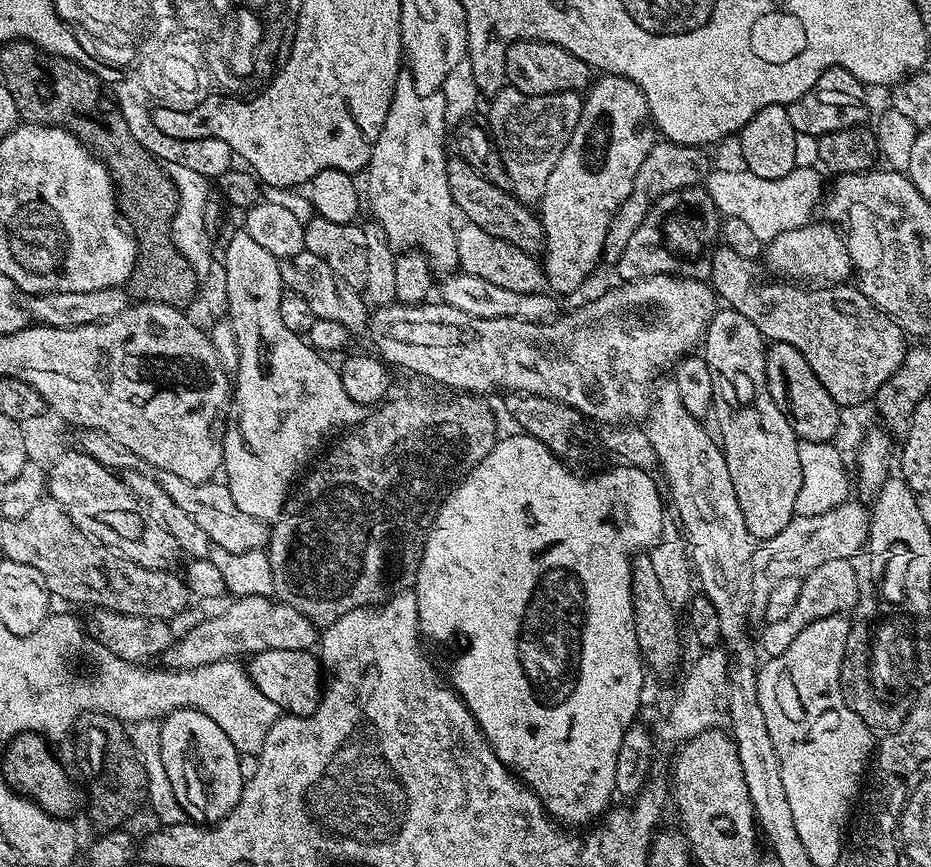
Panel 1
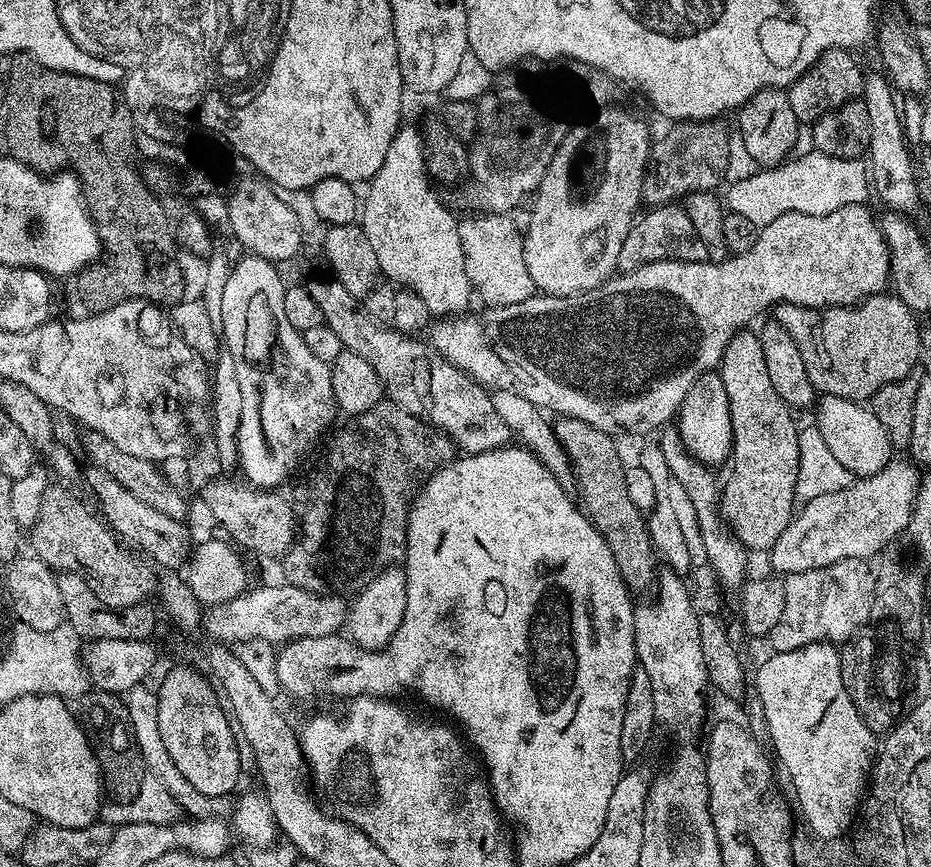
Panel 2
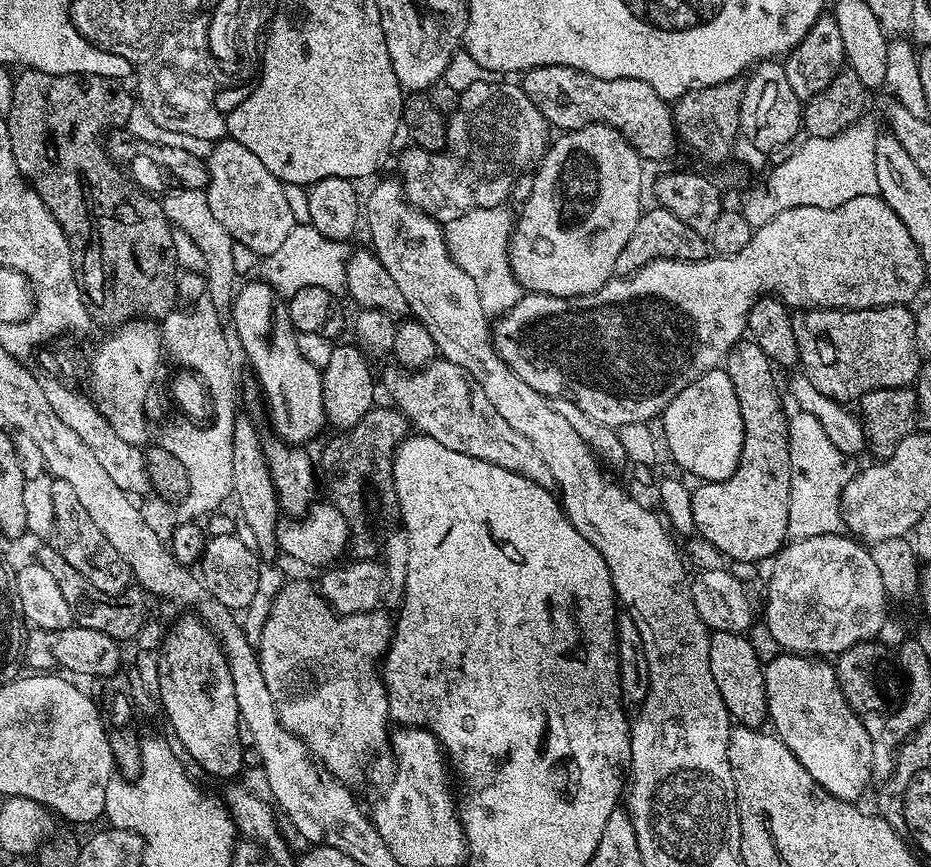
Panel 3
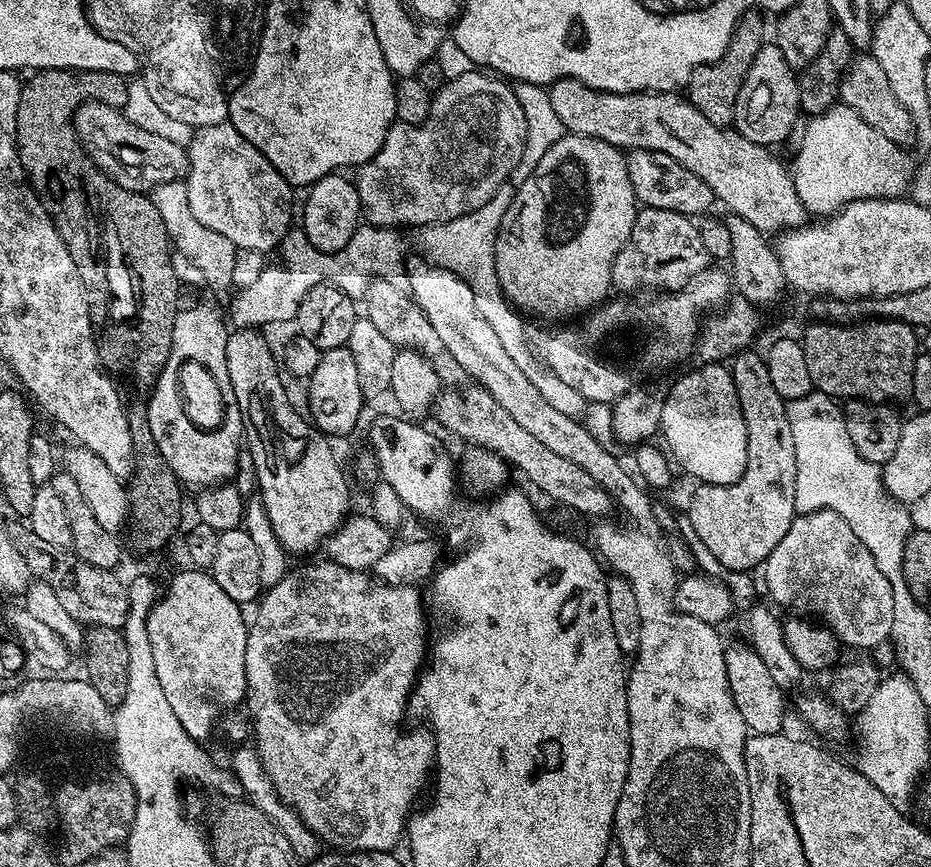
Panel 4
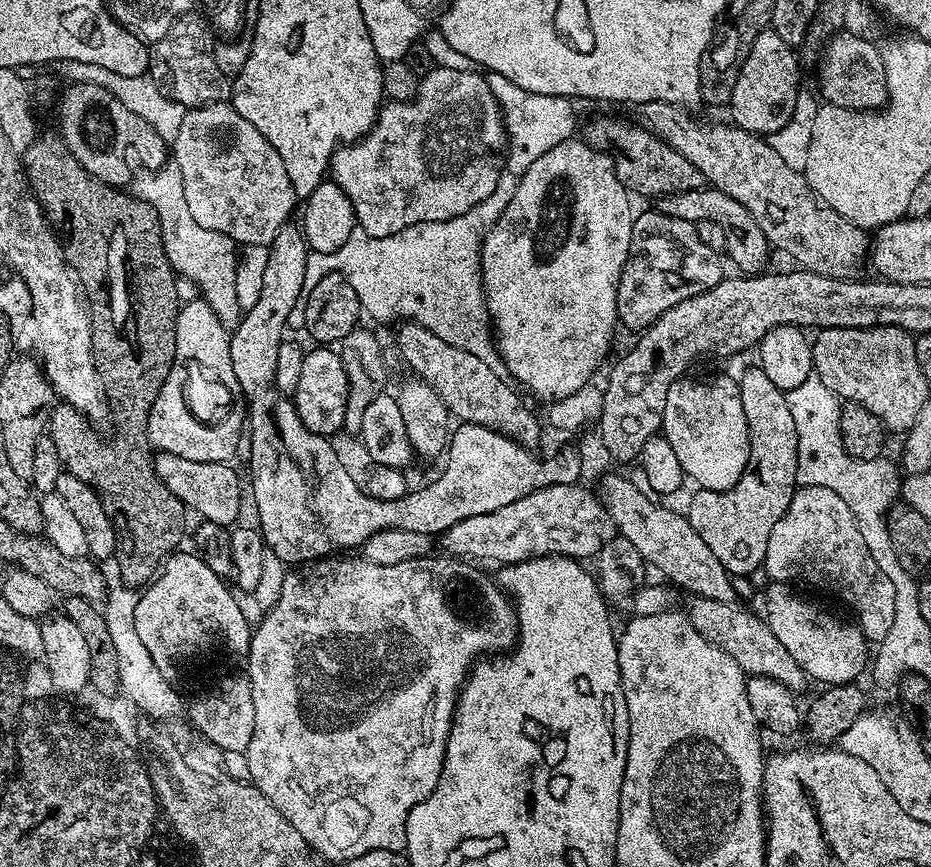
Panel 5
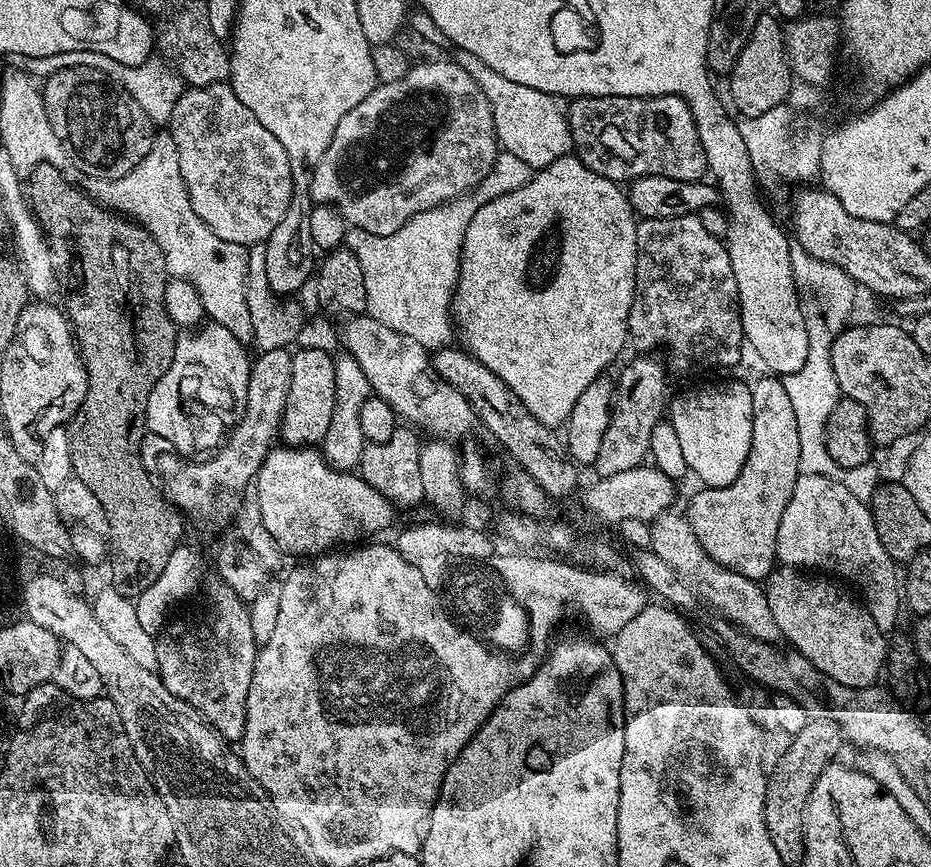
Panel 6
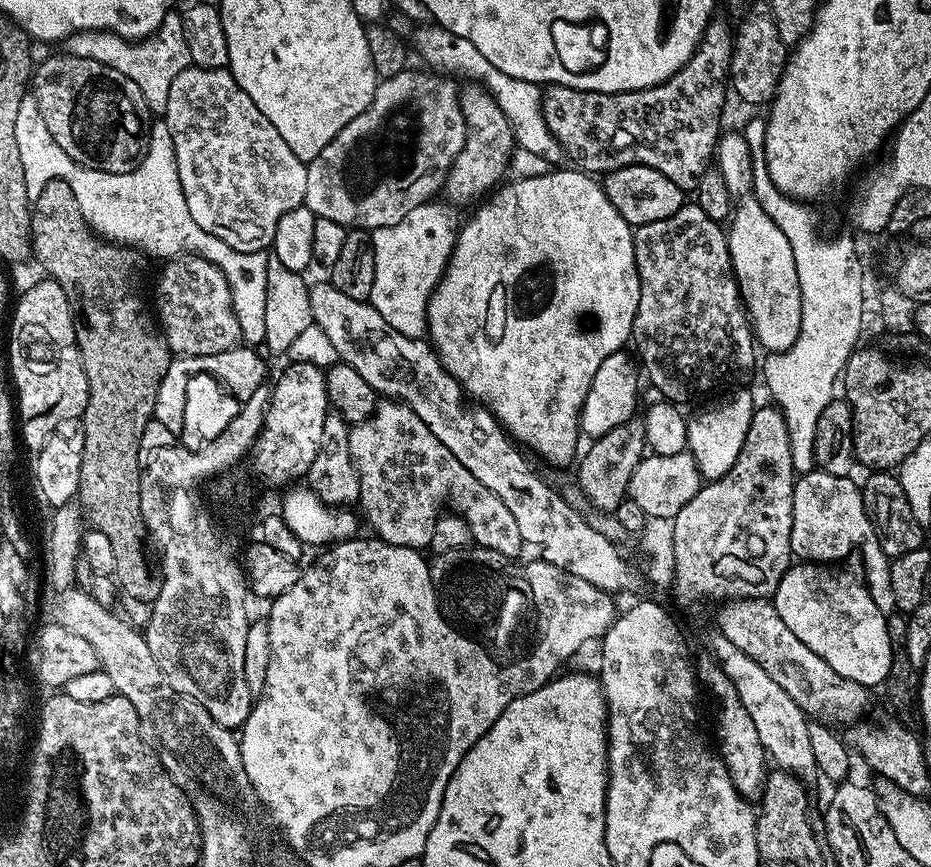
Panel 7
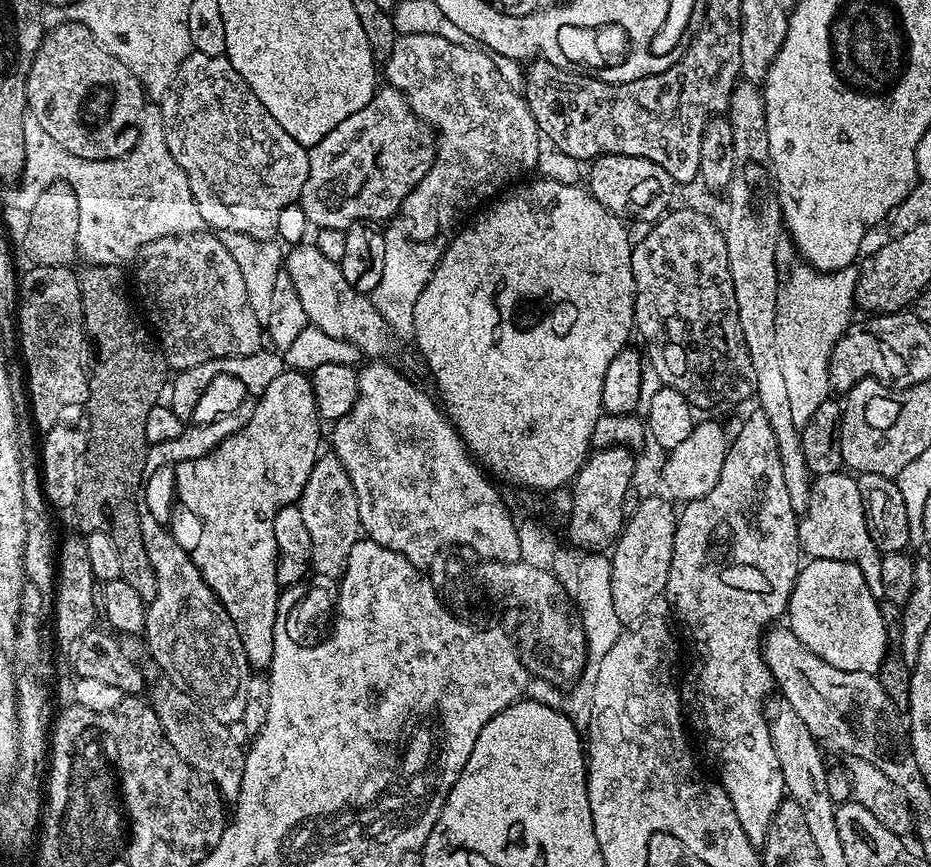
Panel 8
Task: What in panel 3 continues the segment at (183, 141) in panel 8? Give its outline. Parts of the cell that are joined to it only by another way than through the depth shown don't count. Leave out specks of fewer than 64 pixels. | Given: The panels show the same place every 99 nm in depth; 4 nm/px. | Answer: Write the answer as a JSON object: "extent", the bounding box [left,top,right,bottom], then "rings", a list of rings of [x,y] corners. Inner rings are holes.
{"extent":[206,138,298,258],"rings":[[[225,138],[212,145],[212,153],[206,161],[208,165],[208,201],[214,218],[226,226],[233,241],[248,246],[250,250],[268,258],[282,242],[286,234],[298,223],[298,216],[292,213],[292,204],[288,201],[285,185],[255,154],[250,154],[246,146],[238,141]]]}

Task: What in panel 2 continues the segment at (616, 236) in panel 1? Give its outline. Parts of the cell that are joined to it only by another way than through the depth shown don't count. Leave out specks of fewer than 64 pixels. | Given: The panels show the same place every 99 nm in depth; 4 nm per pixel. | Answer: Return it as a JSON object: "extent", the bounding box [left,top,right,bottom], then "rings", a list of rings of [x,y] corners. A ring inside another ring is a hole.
{"extent":[640,118,734,206],"rings":[[[717,118],[714,120],[690,120],[687,122],[676,122],[671,125],[672,128],[660,141],[653,143],[650,148],[650,167],[644,173],[644,185],[640,191],[640,199],[645,205],[648,206],[659,206],[661,204],[671,204],[673,202],[679,201],[681,198],[688,196],[691,192],[711,192],[713,190],[719,189],[719,184],[725,183],[724,175],[728,172],[728,159],[732,156],[732,140],[734,144],[734,136],[728,133],[728,128],[724,125],[725,121],[723,119]]]}

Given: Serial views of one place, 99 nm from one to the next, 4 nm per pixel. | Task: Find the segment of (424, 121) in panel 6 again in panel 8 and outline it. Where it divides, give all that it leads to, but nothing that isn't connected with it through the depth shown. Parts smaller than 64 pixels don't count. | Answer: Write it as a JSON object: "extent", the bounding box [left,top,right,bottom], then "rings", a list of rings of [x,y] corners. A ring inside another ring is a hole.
{"extent":[298,86,436,229],"rings":[[[384,86],[377,91],[358,114],[350,114],[346,122],[334,126],[322,142],[308,153],[308,177],[298,201],[313,229],[349,228],[361,222],[385,222],[400,211],[402,202],[422,182],[426,170],[436,157],[436,136],[427,124],[423,124],[409,106],[407,98],[398,90]]]}

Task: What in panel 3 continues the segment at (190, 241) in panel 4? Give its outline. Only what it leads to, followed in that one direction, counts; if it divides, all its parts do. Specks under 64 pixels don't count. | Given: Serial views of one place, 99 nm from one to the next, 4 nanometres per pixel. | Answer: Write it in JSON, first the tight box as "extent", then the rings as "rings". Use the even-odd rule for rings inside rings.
{"extent":[163,188,238,314],"rings":[[[175,188],[173,192],[163,193],[164,213],[173,229],[185,232],[192,239],[194,247],[200,251],[204,259],[204,272],[208,275],[208,288],[202,275],[194,272],[179,273],[176,282],[177,303],[181,307],[192,307],[205,295],[214,302],[214,310],[224,314],[232,307],[233,299],[238,291],[238,277],[233,263],[233,239],[226,226],[214,218],[210,210],[208,193],[203,188]]]}

